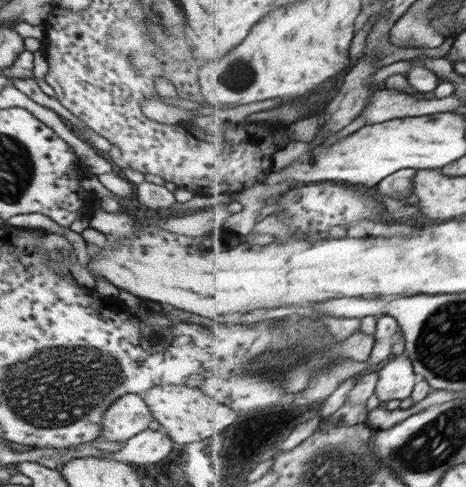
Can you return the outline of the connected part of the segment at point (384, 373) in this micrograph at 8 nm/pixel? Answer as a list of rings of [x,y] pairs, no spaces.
[[[408,353],[394,356],[380,370],[380,374],[381,379],[376,392],[380,401],[406,400],[413,396],[418,382],[418,372]]]

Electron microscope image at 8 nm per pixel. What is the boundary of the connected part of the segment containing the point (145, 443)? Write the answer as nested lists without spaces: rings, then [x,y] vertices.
[[[146,429],[127,440],[120,452],[101,456],[102,459],[116,460],[122,464],[154,464],[172,458],[172,440],[161,431]]]

